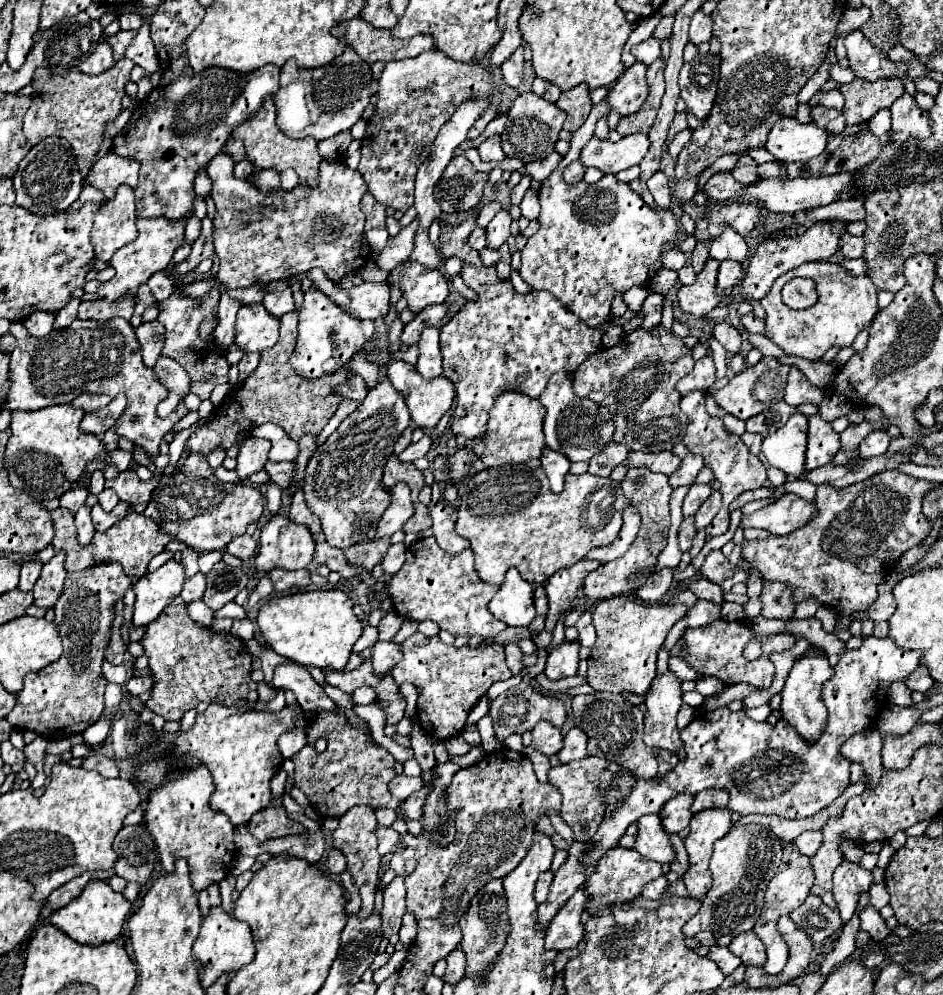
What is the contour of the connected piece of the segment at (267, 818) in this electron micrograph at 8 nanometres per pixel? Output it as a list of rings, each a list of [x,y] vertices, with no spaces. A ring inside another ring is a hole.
[[[279,770],[273,780],[271,780],[271,792],[273,800],[269,802],[267,808],[259,810],[247,824],[249,832],[259,840],[273,840],[273,838],[283,838],[283,836],[307,836],[307,830],[291,820],[283,808],[283,794],[285,794],[285,770]]]

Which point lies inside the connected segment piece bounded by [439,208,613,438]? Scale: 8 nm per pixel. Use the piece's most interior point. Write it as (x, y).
(504, 340)

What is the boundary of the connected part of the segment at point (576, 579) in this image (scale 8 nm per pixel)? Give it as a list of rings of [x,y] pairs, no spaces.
[[[581,560],[569,568],[561,568],[551,578],[547,578],[547,582],[543,584],[547,598],[549,598],[549,612],[545,620],[547,630],[553,632],[559,614],[571,608],[571,602],[577,596],[577,590],[583,584],[585,576],[597,566],[599,564],[595,564],[595,560]]]

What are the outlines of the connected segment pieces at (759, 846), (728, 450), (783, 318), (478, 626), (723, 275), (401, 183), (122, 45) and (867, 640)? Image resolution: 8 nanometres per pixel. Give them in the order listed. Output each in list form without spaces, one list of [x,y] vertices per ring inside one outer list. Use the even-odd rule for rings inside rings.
[[[763,824],[733,826],[729,834],[715,842],[709,864],[713,886],[705,894],[699,912],[685,922],[683,934],[693,938],[697,932],[709,930],[713,934],[737,936],[741,932],[751,930],[755,920],[759,918],[765,888],[781,864],[781,854],[783,854],[781,842],[771,832],[769,826]]]
[[[693,390],[693,392],[685,394],[685,396],[681,396],[681,410],[687,414],[687,434],[683,438],[683,444],[689,448],[691,454],[703,456],[705,464],[713,470],[715,480],[721,482],[719,492],[723,494],[723,508],[713,518],[711,526],[705,528],[705,532],[709,536],[719,536],[719,534],[725,534],[727,528],[729,528],[729,510],[727,510],[729,504],[741,492],[761,488],[763,482],[767,480],[767,474],[765,474],[763,462],[747,450],[747,446],[741,442],[741,438],[735,436],[735,434],[729,434],[719,418],[713,418],[713,416],[707,414],[707,410],[705,410],[705,396],[707,394],[703,390]]]
[[[807,262],[801,264],[783,276],[775,280],[769,294],[759,300],[761,306],[767,312],[765,318],[765,336],[775,342],[785,354],[807,358],[807,360],[819,360],[831,346],[851,346],[857,332],[871,324],[871,320],[877,314],[877,288],[871,284],[867,276],[853,276],[849,274],[841,264],[831,262]],[[795,276],[805,276],[817,282],[817,294],[819,300],[815,306],[805,310],[793,310],[787,308],[779,300],[779,290]]]
[[[433,536],[415,540],[407,548],[407,560],[403,568],[391,578],[389,586],[391,602],[399,616],[415,622],[433,620],[441,630],[447,630],[455,638],[479,636],[483,640],[495,638],[507,628],[507,624],[497,620],[487,610],[487,602],[497,590],[497,584],[483,582],[475,572],[471,550],[451,556],[439,548]]]
[[[723,260],[719,266],[719,276],[717,276],[717,286],[727,288],[727,286],[739,286],[743,282],[743,268],[741,264],[733,260]]]
[[[427,50],[427,52],[419,54],[417,58],[409,58],[409,60],[387,62],[385,70],[379,78],[377,94],[379,94],[379,100],[375,104],[375,112],[369,118],[367,132],[361,140],[363,142],[361,162],[359,162],[357,170],[363,174],[363,178],[369,186],[369,192],[375,196],[377,202],[391,206],[393,210],[401,210],[401,212],[405,212],[413,204],[415,172],[417,172],[419,164],[425,160],[425,156],[429,156],[431,144],[433,144],[439,128],[447,122],[447,118],[455,112],[457,106],[465,100],[469,100],[470,96],[491,96],[491,106],[487,108],[487,112],[483,112],[483,116],[468,132],[467,139],[470,140],[481,135],[487,124],[497,116],[497,108],[499,108],[499,94],[493,86],[491,72],[487,72],[485,68],[481,68],[477,64],[459,64],[459,62],[447,58],[447,54],[443,54],[439,50]]]
[[[119,30],[115,36],[111,36],[111,38],[107,40],[107,44],[111,44],[111,48],[113,48],[113,58],[115,58],[115,60],[121,60],[121,58],[125,56],[125,50],[127,50],[127,46],[131,44],[131,40],[135,38],[135,34],[137,34],[137,32]]]
[[[863,636],[863,644],[857,650],[847,650],[839,662],[835,664],[835,674],[831,680],[827,680],[821,686],[821,700],[827,706],[827,724],[821,732],[821,736],[815,742],[807,742],[803,736],[797,734],[793,726],[789,726],[783,718],[777,720],[777,724],[767,724],[767,722],[755,722],[751,720],[743,710],[731,712],[727,706],[721,706],[717,710],[709,710],[701,716],[697,716],[691,724],[687,724],[681,730],[681,740],[685,744],[687,758],[681,760],[671,772],[667,772],[661,780],[637,780],[635,790],[627,800],[613,812],[609,820],[603,820],[597,836],[591,840],[595,842],[595,848],[583,858],[587,864],[587,872],[591,874],[591,868],[603,856],[609,848],[615,848],[627,826],[635,820],[639,820],[643,814],[653,812],[647,808],[657,808],[665,804],[667,800],[675,798],[677,794],[697,794],[707,788],[725,788],[729,792],[729,808],[739,812],[741,816],[745,814],[775,814],[781,818],[807,818],[821,808],[829,806],[835,796],[839,796],[847,786],[849,786],[849,760],[841,754],[841,746],[845,740],[849,740],[855,734],[863,734],[875,718],[881,714],[881,708],[887,698],[887,688],[893,682],[905,682],[911,672],[919,666],[921,660],[919,650],[901,650],[897,644],[887,636],[887,638],[877,638],[877,636]]]

